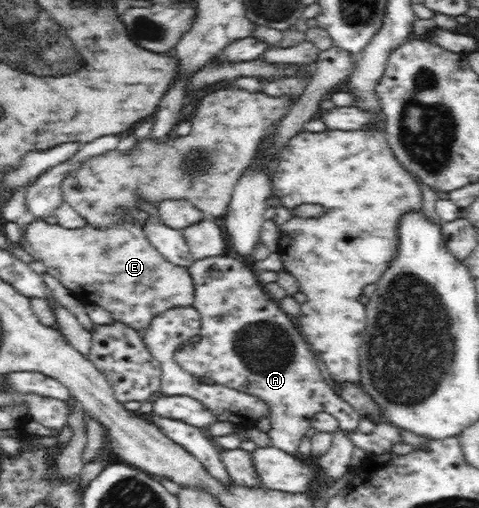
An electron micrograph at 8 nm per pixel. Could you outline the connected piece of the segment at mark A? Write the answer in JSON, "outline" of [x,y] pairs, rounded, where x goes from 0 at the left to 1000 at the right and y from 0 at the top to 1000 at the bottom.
{"outline":[[[466,500],[445,506],[441,514],[409,512],[395,526],[399,549],[407,559],[403,602],[418,618],[422,663],[407,677],[382,681],[384,689],[365,691],[365,711],[411,744],[432,744],[436,752],[547,781],[566,803],[562,825],[566,843],[559,856],[568,878],[603,896],[624,894],[622,874],[630,870],[635,858],[651,850],[647,827],[664,811],[691,813],[718,848],[745,846],[749,815],[743,815],[724,791],[708,783],[708,778],[676,754],[656,693],[618,642],[614,628],[574,598],[574,587],[551,573],[522,522],[507,514],[499,518],[507,524],[503,531],[491,528],[491,510]]]}

